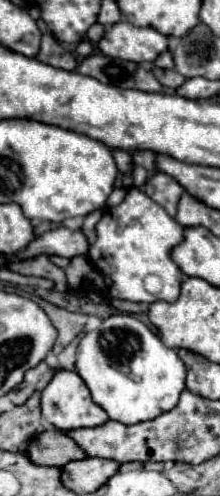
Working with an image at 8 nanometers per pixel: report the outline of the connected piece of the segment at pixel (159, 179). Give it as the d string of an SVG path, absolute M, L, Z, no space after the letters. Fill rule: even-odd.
M157 172L153 174L147 184L143 186L143 190L149 194L149 198L153 198L159 206L163 206L167 210L167 214L173 218L177 214L177 202L181 198L181 194L185 192L185 188L171 178L169 174Z

